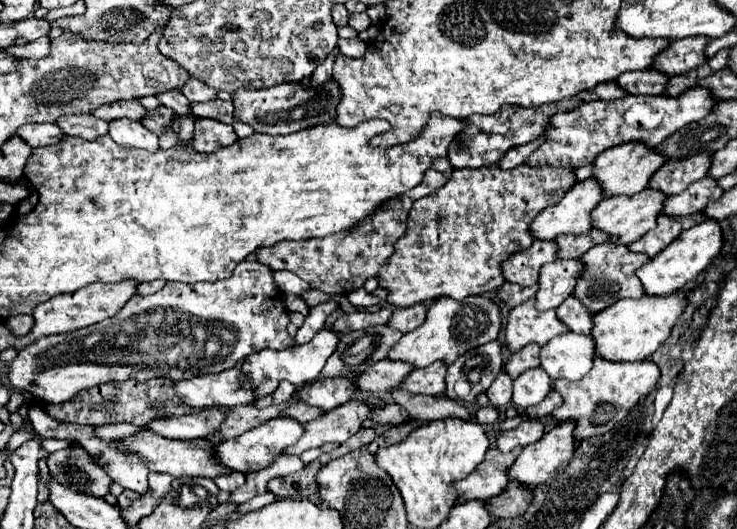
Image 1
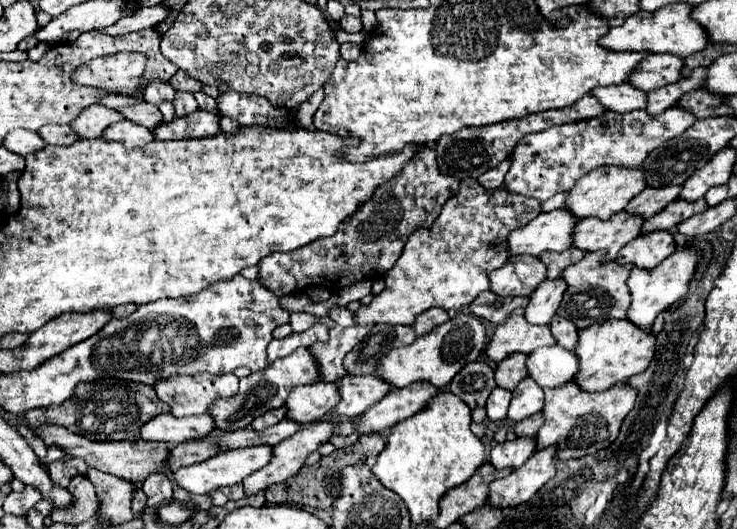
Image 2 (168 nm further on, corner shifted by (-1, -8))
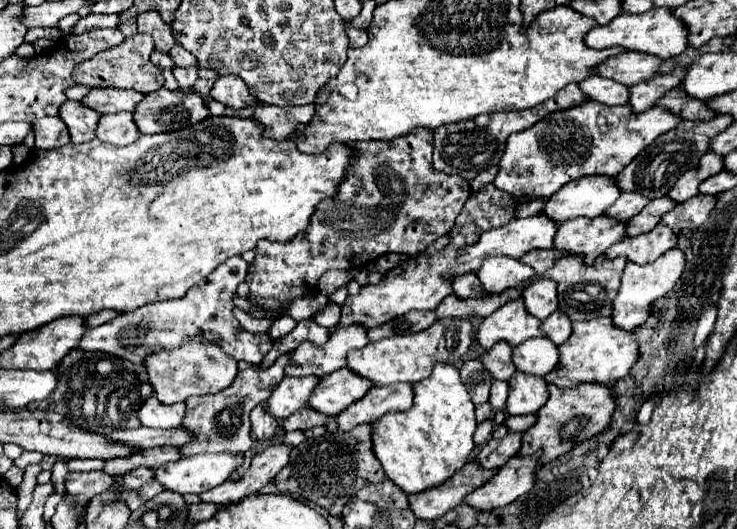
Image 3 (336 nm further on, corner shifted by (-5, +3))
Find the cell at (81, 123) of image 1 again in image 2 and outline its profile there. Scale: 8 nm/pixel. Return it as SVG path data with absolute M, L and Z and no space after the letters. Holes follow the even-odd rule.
M41 127L37 131L41 135L41 139L45 139L47 145L71 145L75 141L79 141L79 135L69 127Z

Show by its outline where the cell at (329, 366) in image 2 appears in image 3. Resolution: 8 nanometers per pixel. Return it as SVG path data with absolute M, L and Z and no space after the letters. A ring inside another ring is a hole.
M347 326L347 328L337 328L331 338L327 340L327 344L323 344L323 348L315 348L315 344L299 344L299 348L295 348L295 352L291 352L291 362L285 366L285 376L325 376L331 374L339 368L345 366L345 354L353 348L363 348L369 344L369 338L365 334L363 328L359 326Z

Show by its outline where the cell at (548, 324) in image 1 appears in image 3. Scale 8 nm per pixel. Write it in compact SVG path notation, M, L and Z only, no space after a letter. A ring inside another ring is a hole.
M519 298L511 304L505 304L489 318L483 318L475 338L485 350L489 350L499 340L507 340L511 346L517 346L529 338L537 338L539 324L541 320L535 320L535 316L525 310L523 300Z

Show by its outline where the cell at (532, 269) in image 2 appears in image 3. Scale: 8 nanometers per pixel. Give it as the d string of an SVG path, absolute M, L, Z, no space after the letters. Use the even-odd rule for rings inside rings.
M507 256L485 260L481 270L477 272L477 278L483 284L483 290L489 294L499 294L507 288L519 286L533 276L535 272L531 272L531 268L527 268L519 260L507 260Z

